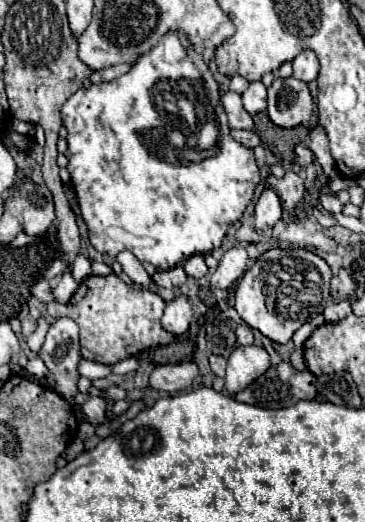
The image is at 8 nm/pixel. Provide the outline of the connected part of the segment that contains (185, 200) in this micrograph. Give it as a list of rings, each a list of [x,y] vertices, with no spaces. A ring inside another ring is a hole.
[[[168,33],[162,37],[158,45],[142,55],[126,75],[108,83],[92,85],[90,89],[78,89],[62,107],[62,119],[68,129],[68,171],[90,241],[100,253],[112,257],[122,249],[128,249],[140,259],[140,263],[152,263],[158,271],[166,271],[194,253],[204,255],[206,251],[218,249],[228,225],[240,221],[254,197],[256,185],[260,183],[260,169],[254,161],[252,149],[234,141],[230,135],[218,85],[208,65],[202,57],[198,59],[198,53],[190,49],[190,43],[180,33]],[[164,83],[174,83],[174,87],[168,89],[174,99],[178,99],[176,95],[190,95],[186,99],[194,105],[196,121],[188,123],[182,111],[170,111],[166,107]]]

